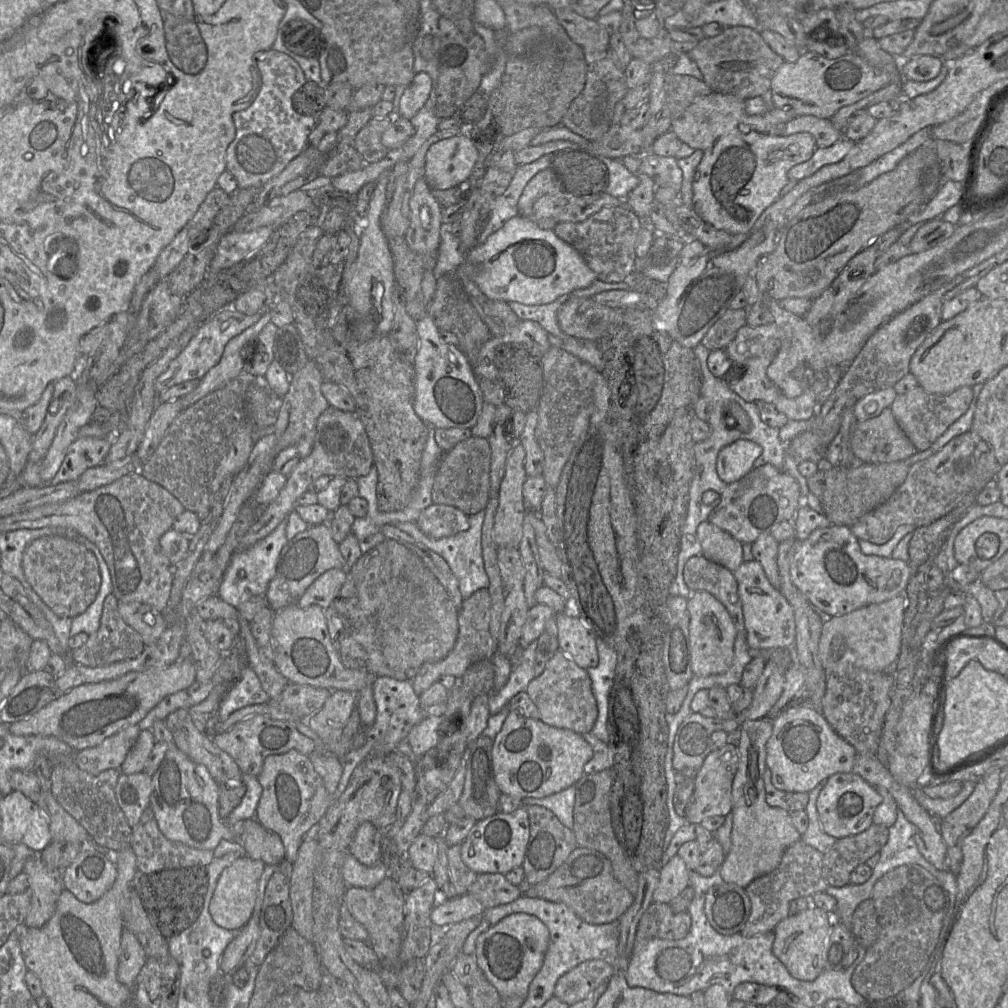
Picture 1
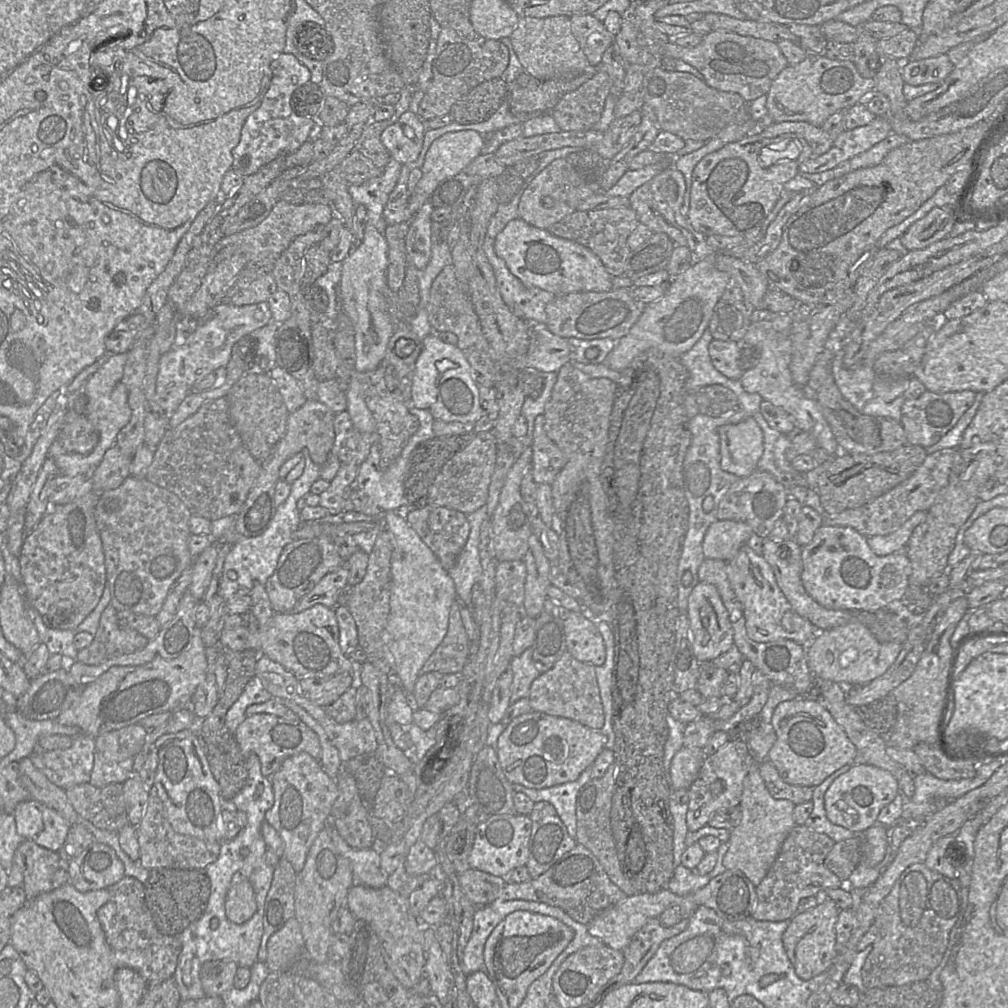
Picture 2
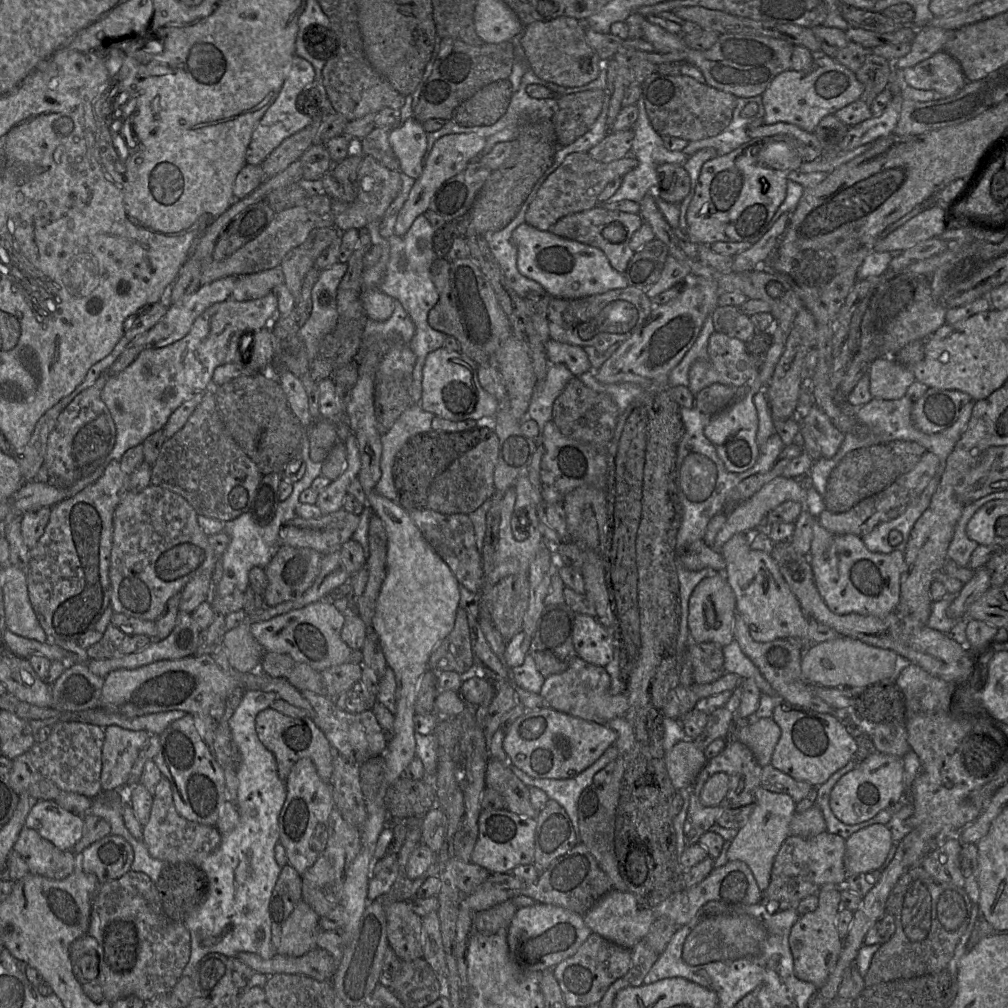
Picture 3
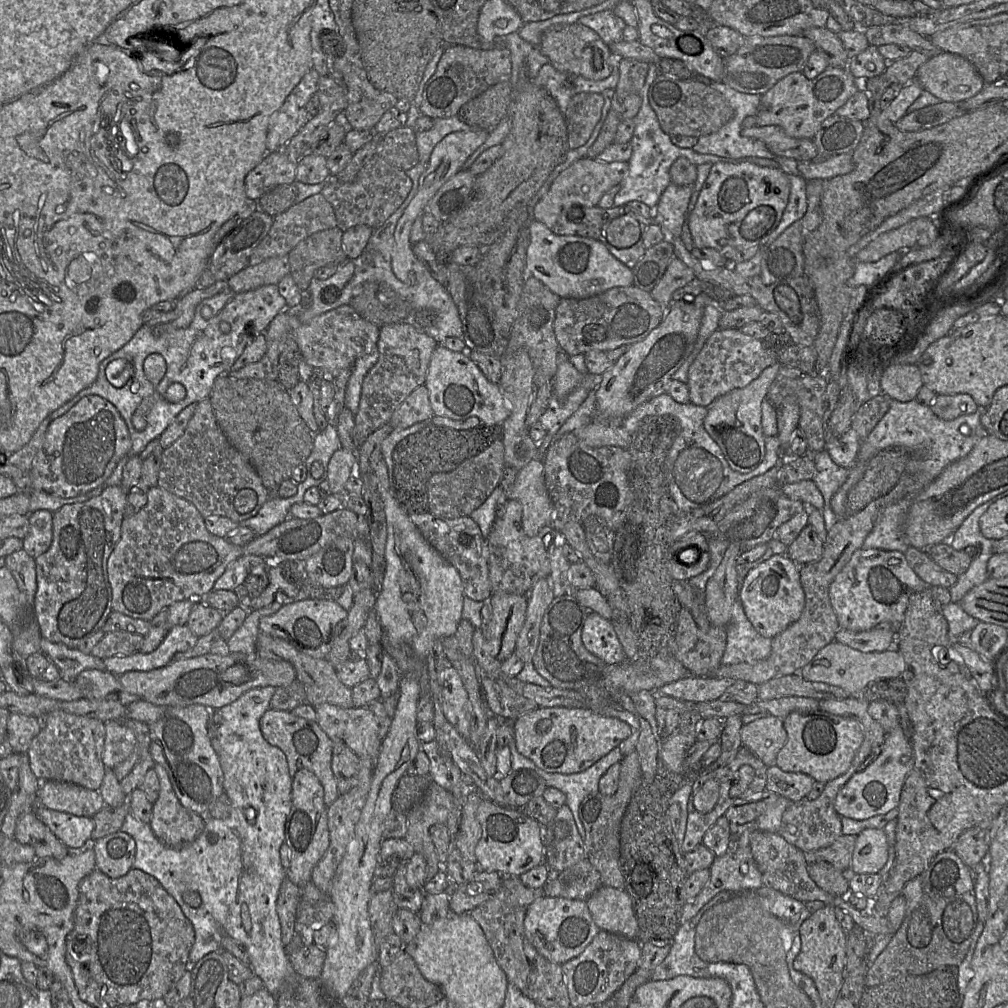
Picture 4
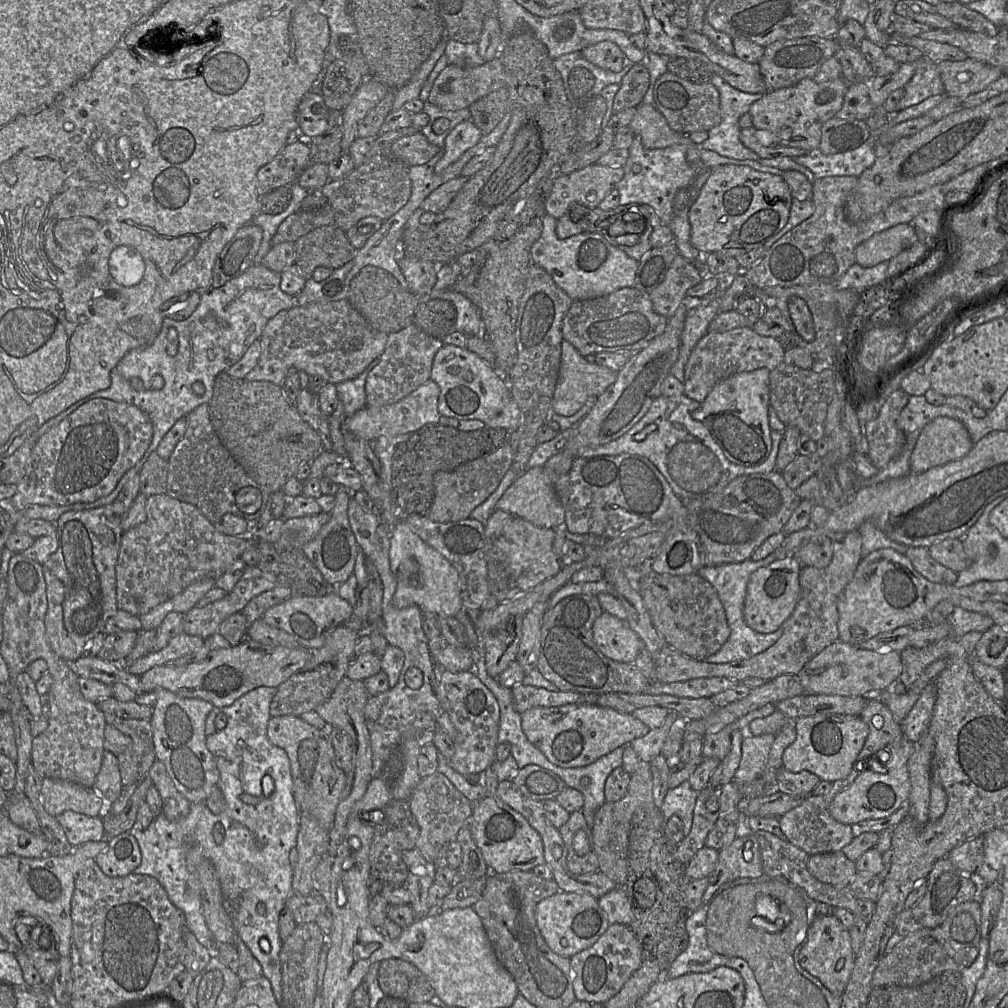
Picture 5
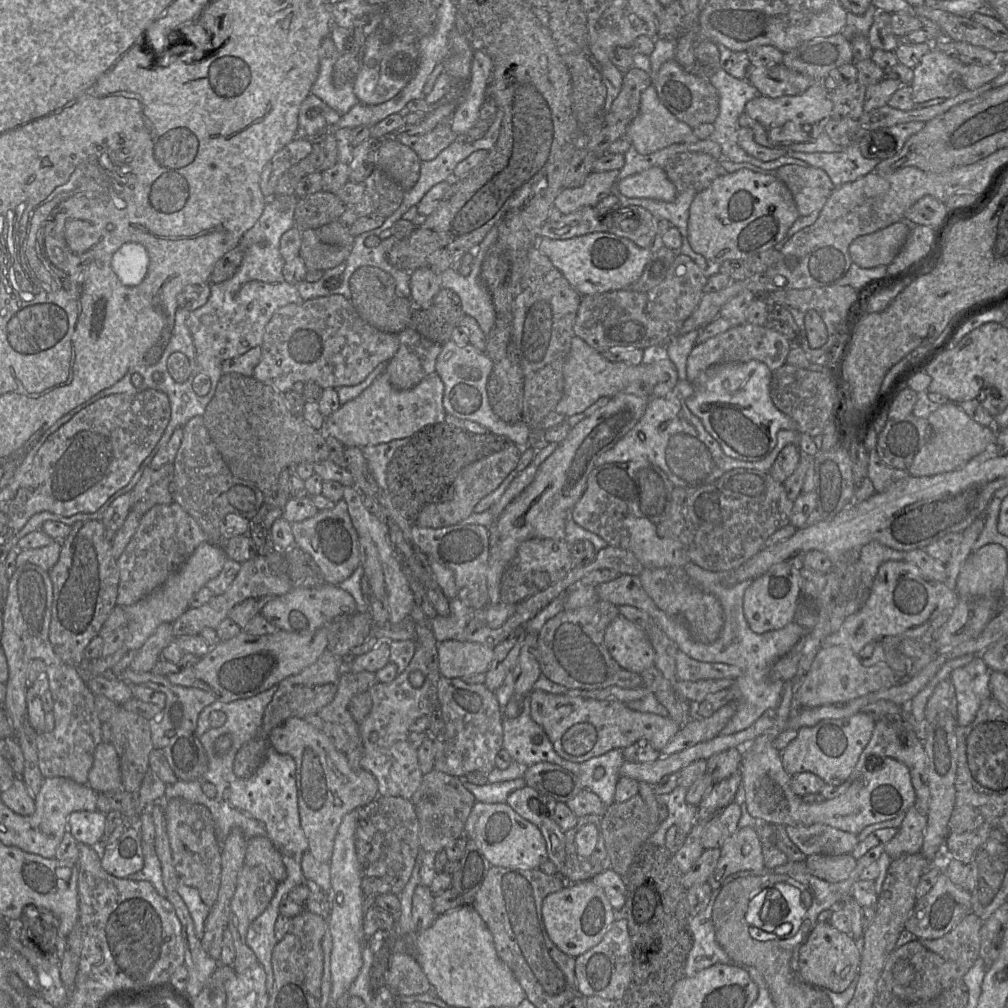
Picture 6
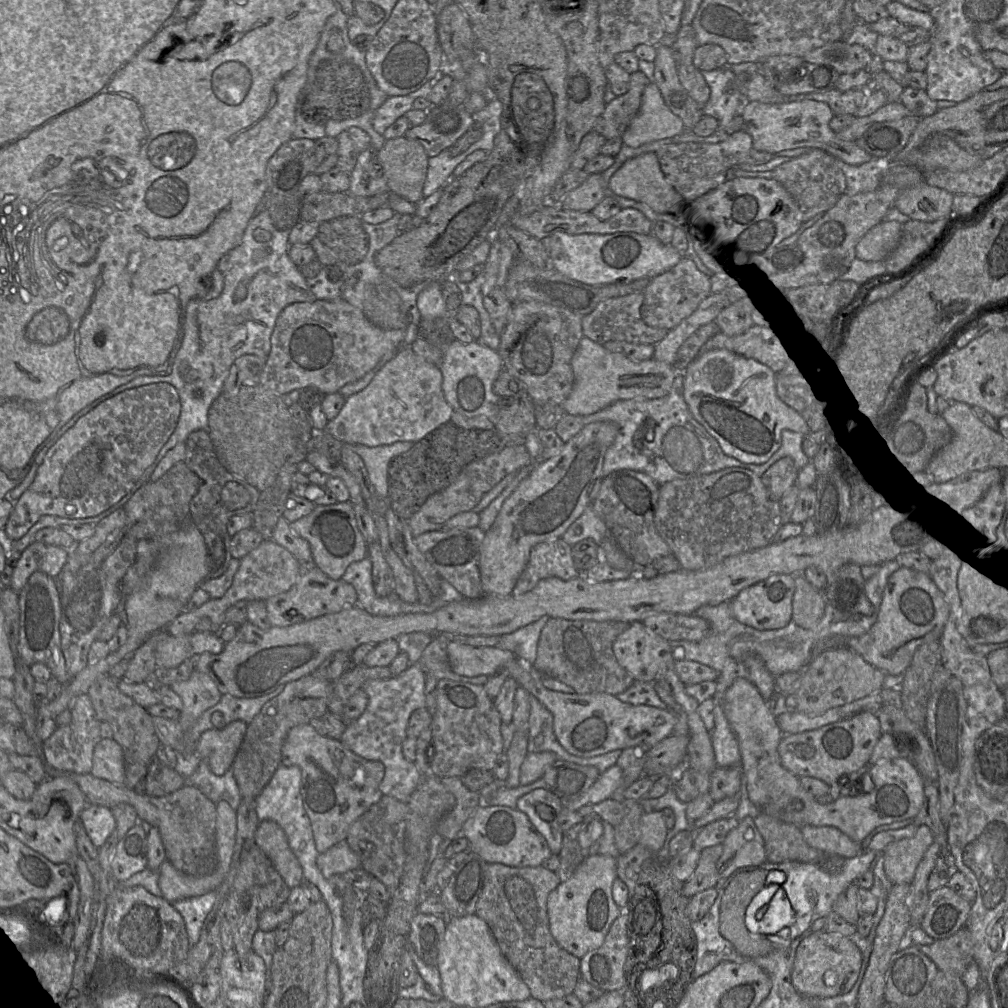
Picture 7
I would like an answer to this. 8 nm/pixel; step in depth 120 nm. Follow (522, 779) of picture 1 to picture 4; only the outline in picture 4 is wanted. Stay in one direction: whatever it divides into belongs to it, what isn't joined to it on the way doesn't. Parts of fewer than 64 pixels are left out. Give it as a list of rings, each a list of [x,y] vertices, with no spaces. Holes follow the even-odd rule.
[[[538,707],[513,721],[517,750],[541,770],[573,774],[591,767],[631,735],[624,721],[604,716],[591,709]]]

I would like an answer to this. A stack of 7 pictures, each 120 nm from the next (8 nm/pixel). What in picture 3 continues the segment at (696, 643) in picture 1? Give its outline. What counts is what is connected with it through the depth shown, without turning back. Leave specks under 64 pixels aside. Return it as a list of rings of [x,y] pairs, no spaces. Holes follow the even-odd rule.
[[[712,573],[693,590],[689,600],[688,626],[690,641],[713,642],[725,647],[734,639],[736,598],[723,573]]]

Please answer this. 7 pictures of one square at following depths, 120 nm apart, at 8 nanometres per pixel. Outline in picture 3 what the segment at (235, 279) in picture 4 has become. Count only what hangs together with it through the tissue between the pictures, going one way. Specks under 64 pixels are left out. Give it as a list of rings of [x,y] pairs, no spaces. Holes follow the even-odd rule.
[[[281,266],[238,276],[230,298],[236,301],[259,299],[271,293],[275,286],[282,283],[284,283],[284,273]]]

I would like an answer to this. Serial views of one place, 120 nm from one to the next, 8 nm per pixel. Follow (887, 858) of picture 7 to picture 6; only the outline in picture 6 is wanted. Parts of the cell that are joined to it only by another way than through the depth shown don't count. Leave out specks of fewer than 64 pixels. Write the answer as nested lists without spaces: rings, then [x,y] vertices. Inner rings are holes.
[[[913,805],[905,812],[904,820],[897,834],[885,844],[884,852],[891,859],[920,852],[924,842],[926,825],[926,815],[920,813]]]

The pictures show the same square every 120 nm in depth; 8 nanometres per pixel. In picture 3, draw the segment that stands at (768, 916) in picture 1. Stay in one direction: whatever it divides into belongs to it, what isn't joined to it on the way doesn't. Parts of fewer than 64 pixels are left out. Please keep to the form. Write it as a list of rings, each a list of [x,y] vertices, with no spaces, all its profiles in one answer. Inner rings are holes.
[[[827,831],[811,838],[789,835],[774,859],[769,885],[762,892],[768,912],[796,908],[803,898],[817,894],[825,884],[844,886],[847,877],[845,852],[846,839]]]

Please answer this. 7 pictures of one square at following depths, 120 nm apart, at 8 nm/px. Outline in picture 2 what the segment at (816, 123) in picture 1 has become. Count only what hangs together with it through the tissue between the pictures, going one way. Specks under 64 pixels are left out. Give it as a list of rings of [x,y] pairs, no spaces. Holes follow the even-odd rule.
[[[805,121],[776,122],[764,129],[760,135],[764,138],[775,138],[787,133],[804,138],[810,145],[813,156],[820,156],[829,151],[834,142],[821,127]]]

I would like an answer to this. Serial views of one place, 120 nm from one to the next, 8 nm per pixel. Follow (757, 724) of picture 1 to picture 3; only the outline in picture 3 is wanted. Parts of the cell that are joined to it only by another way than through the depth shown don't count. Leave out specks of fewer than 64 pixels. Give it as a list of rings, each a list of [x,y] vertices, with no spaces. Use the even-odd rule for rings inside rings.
[[[758,787],[754,793],[755,807],[747,822],[739,829],[727,851],[727,860],[745,862],[751,869],[758,887],[764,891],[770,882],[774,859],[789,834],[795,813],[795,801],[787,794],[773,793]]]

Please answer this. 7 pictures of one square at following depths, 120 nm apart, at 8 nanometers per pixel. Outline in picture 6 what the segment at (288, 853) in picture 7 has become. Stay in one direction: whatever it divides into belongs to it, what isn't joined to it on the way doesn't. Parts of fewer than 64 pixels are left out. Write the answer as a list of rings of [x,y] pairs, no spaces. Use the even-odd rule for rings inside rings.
[[[256,836],[248,840],[244,864],[266,867],[278,883],[287,877],[281,853],[266,837]]]

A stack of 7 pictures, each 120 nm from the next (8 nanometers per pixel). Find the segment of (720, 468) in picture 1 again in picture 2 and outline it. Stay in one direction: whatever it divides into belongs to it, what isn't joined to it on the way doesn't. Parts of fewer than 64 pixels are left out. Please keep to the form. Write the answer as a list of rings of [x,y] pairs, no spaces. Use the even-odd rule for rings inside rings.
[[[753,417],[718,428],[720,467],[743,478],[757,470],[763,453],[763,433]]]

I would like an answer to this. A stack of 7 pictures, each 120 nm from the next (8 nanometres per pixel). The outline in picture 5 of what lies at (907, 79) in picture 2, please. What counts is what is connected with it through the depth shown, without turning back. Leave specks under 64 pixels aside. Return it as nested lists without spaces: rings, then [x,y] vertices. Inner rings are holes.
[[[969,57],[962,61],[940,61],[937,68],[944,95],[954,97],[981,92],[1003,75],[999,68]]]

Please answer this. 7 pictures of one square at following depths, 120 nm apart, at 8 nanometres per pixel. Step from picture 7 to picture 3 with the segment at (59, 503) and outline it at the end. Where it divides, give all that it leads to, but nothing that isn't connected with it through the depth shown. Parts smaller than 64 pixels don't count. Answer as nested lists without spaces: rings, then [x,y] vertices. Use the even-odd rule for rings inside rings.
[[[102,373],[92,386],[80,392],[61,412],[54,429],[49,434],[42,466],[47,469],[49,475],[55,478],[55,482],[59,483],[57,487],[68,487],[81,478],[93,473],[105,462],[113,449],[116,441],[116,427],[109,409],[101,397],[101,391],[108,376],[109,373]]]

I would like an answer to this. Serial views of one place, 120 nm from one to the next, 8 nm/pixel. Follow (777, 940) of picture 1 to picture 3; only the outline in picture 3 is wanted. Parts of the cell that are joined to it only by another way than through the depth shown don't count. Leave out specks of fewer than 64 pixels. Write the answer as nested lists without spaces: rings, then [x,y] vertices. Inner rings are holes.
[[[823,885],[817,893],[819,899],[817,908],[800,915],[789,934],[795,975],[801,980],[812,982],[818,989],[828,979],[843,948],[843,939],[837,930],[837,916],[841,909],[840,887],[844,886]]]

